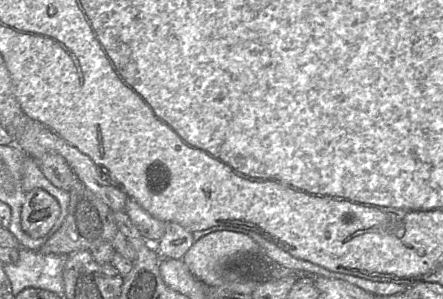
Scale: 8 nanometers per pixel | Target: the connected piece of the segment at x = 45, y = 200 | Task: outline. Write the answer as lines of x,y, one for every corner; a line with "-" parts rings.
36,188
26,194
21,227
31,238
41,238
50,231
59,215
58,201
45,190

